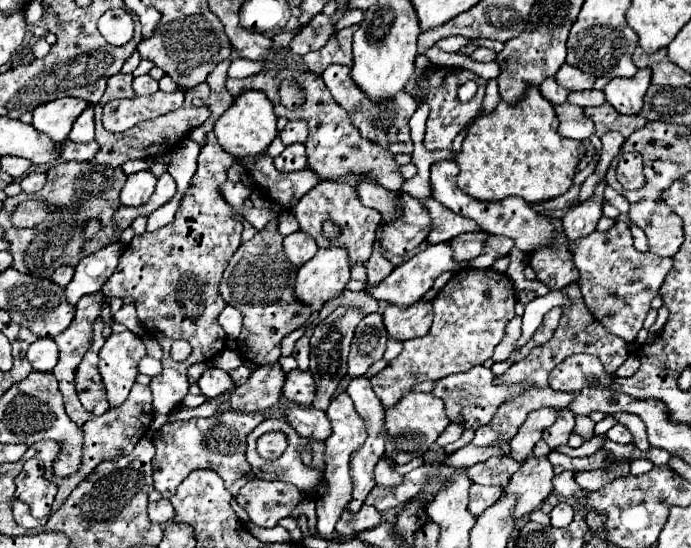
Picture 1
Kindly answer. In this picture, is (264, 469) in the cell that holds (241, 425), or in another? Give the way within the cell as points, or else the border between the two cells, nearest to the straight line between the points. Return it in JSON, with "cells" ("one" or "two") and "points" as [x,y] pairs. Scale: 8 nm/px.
{"cells":"two","points":[[255,477],[245,457],[247,437],[254,428],[257,428],[267,419]]}

